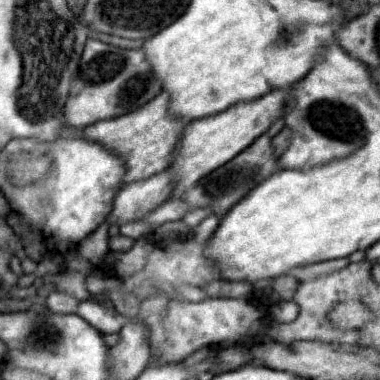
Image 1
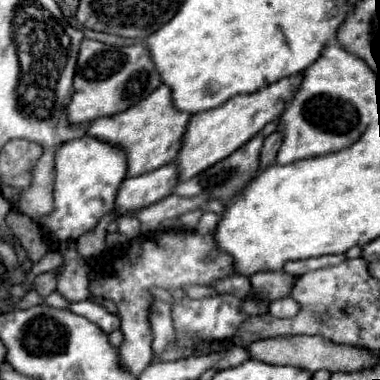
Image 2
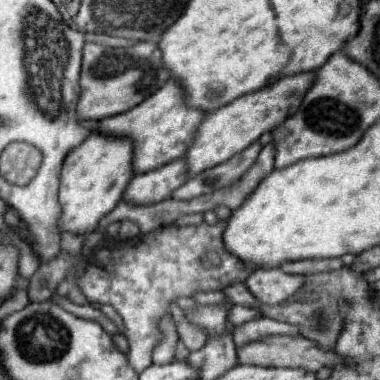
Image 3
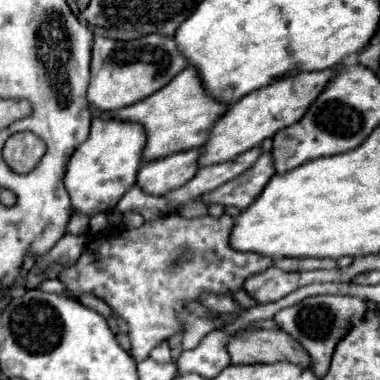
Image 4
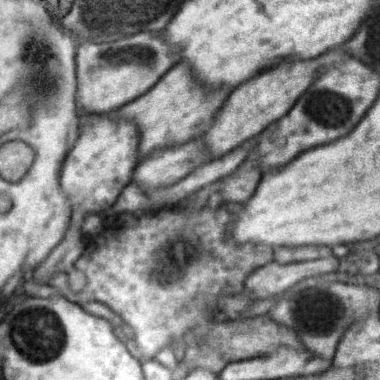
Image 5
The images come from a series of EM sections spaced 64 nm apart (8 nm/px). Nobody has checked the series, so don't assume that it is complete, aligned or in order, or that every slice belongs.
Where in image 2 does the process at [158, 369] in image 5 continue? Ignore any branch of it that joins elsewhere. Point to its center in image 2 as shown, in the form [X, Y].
[160, 377]

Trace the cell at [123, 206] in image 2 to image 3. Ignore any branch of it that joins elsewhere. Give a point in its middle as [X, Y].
[149, 188]

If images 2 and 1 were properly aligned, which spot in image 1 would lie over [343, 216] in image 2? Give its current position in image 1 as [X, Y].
[344, 221]

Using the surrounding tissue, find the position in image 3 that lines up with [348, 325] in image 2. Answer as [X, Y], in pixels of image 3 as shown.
[348, 330]

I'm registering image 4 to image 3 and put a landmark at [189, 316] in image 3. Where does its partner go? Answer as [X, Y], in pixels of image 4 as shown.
[187, 312]

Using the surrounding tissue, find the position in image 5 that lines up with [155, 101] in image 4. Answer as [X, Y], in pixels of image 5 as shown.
[143, 102]

